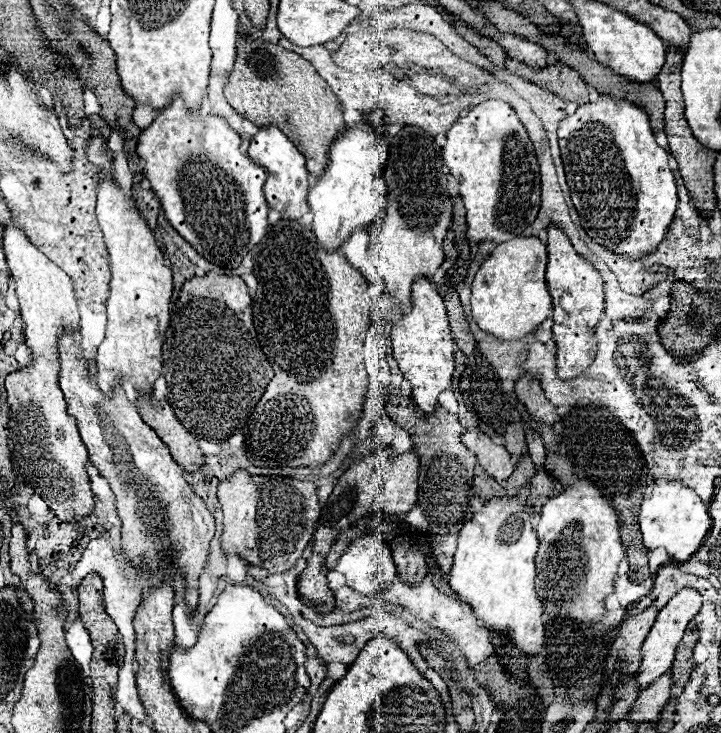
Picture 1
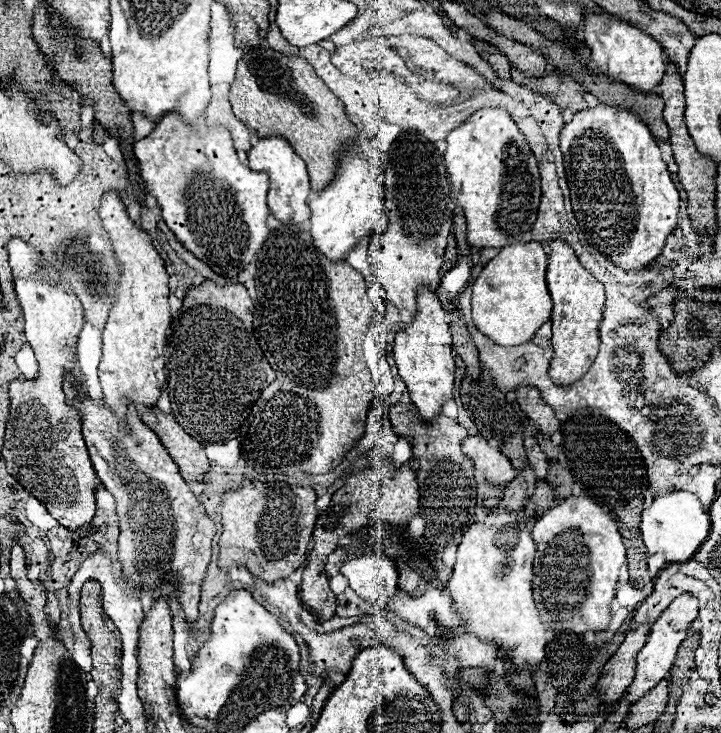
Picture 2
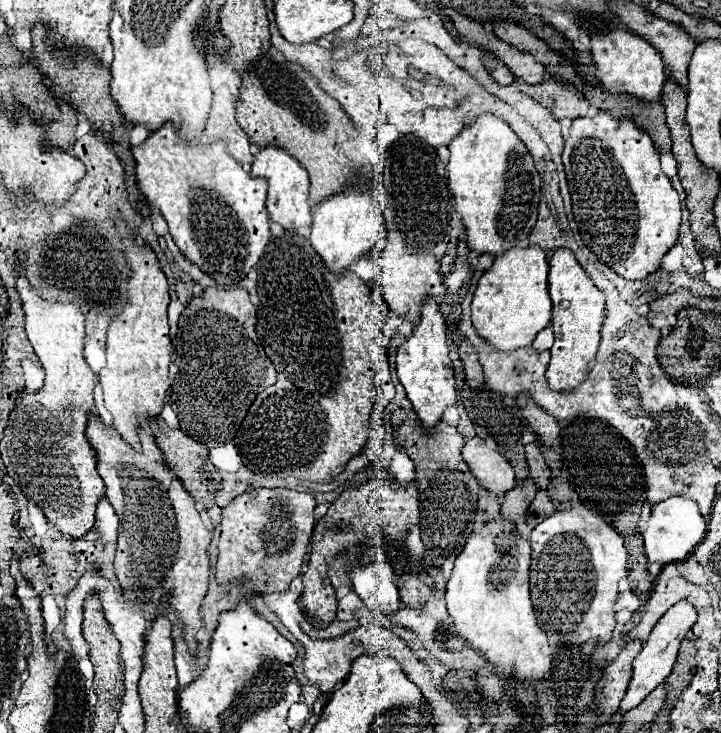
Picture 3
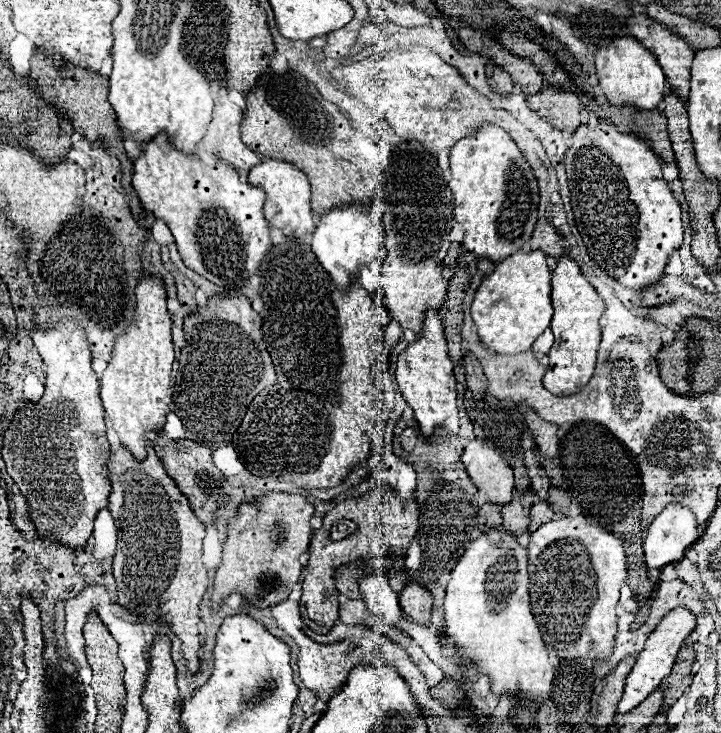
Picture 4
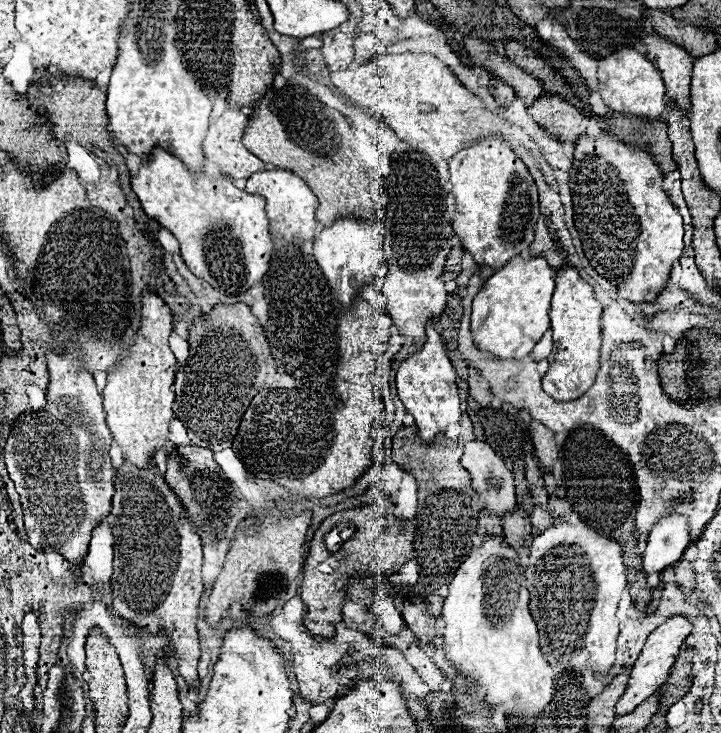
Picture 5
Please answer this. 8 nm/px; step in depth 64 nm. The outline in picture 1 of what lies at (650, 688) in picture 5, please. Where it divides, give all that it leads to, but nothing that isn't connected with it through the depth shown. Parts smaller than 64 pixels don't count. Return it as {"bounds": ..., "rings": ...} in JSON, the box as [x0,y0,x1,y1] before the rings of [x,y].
{"bounds":[638,588,702,688],"rings":[[[682,588],[658,612],[658,618],[656,618],[656,622],[654,622],[654,626],[652,626],[650,634],[646,636],[644,646],[642,646],[642,664],[640,664],[640,670],[638,670],[638,684],[640,684],[640,688],[646,688],[652,680],[656,680],[656,676],[662,676],[664,672],[668,672],[668,668],[672,666],[674,656],[676,656],[676,646],[682,640],[688,622],[698,614],[700,606],[702,606],[702,594],[698,590],[694,590],[694,588]]]}

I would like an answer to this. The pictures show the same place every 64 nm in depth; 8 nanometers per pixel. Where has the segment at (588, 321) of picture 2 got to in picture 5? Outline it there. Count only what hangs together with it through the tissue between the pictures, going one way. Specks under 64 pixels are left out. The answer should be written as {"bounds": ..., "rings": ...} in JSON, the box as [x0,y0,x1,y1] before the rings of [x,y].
{"bounds":[542,266,602,400],"rings":[[[564,266],[556,272],[556,288],[552,294],[552,338],[554,350],[548,356],[550,368],[542,378],[542,388],[554,400],[574,400],[582,396],[596,380],[600,368],[600,316],[602,304],[594,298],[592,286],[580,278],[574,266]]]}

